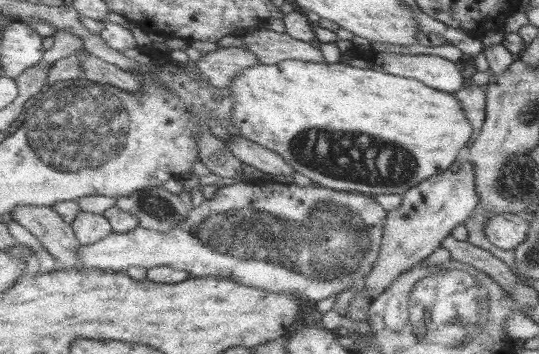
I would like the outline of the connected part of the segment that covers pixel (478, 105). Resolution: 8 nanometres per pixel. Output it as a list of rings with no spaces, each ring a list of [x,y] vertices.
[[[467,81],[464,87],[454,94],[454,97],[459,101],[459,105],[462,105],[464,115],[468,119],[470,127],[472,127],[472,136],[468,139],[468,147],[474,143],[485,125],[486,97],[484,91],[484,87],[473,85]]]

